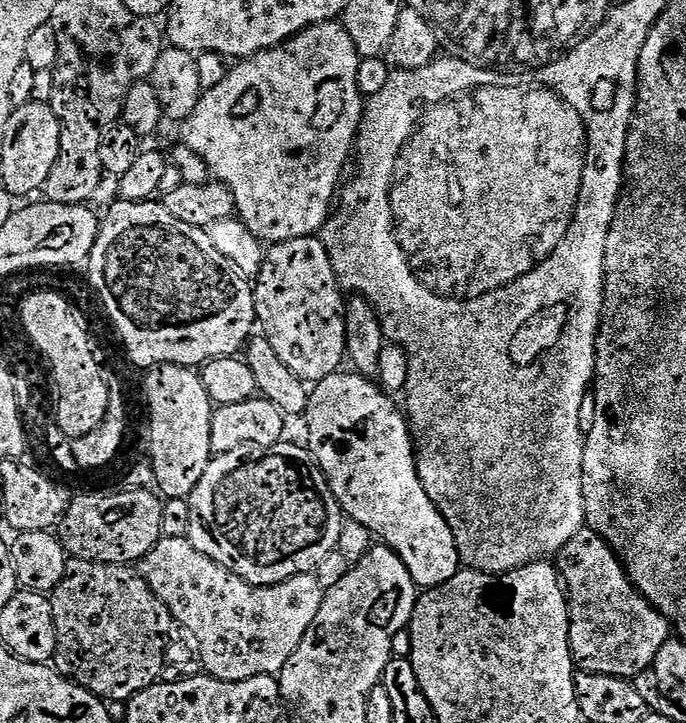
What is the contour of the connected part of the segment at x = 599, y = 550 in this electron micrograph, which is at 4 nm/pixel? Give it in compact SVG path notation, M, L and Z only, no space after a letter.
M585 526L559 552L558 571L568 594L568 637L575 667L625 678L635 678L647 670L670 638L670 625L637 590L611 546Z

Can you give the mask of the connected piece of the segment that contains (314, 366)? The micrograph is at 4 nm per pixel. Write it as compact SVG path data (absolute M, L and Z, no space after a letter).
M303 236L287 240L281 244L271 245L264 257L264 265L254 284L256 294L256 318L262 334L274 346L274 354L290 366L290 370L300 380L315 382L324 380L341 371L346 360L348 335L346 334L346 311L342 289L336 275L330 254L326 250L323 239L316 236Z

